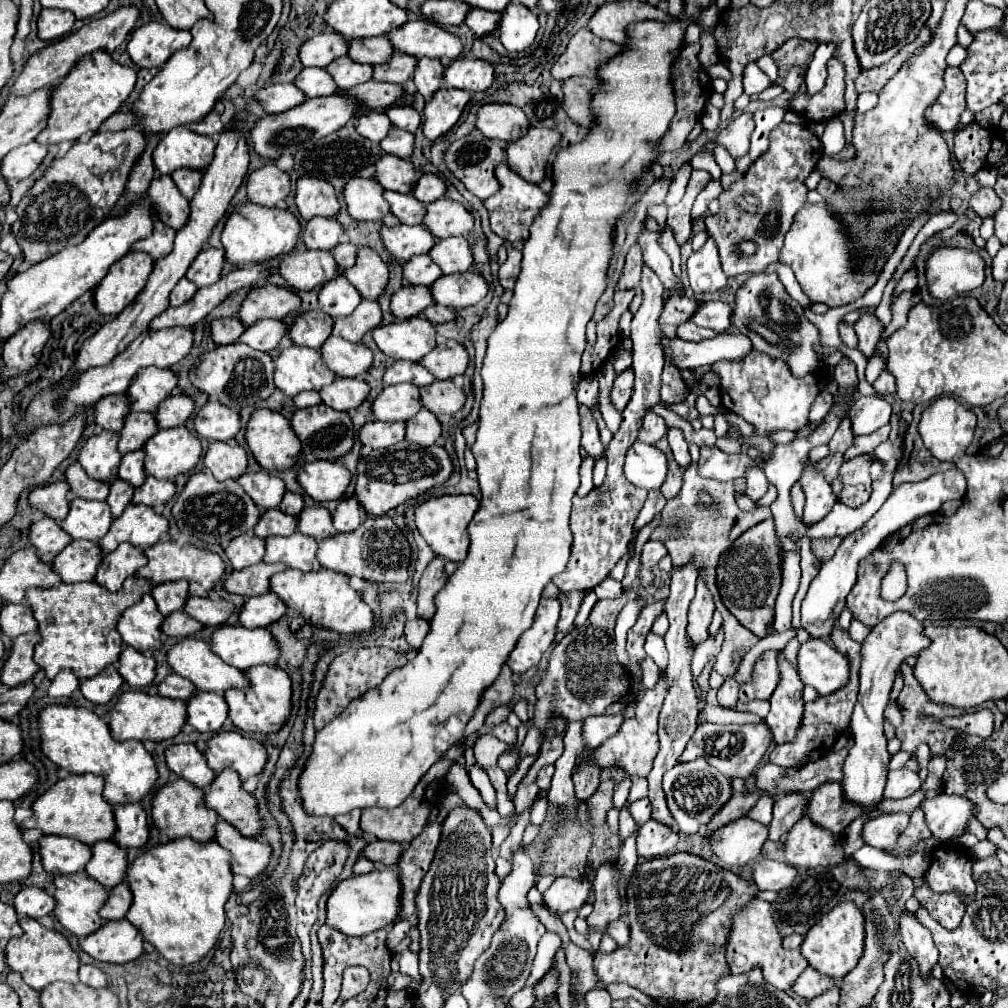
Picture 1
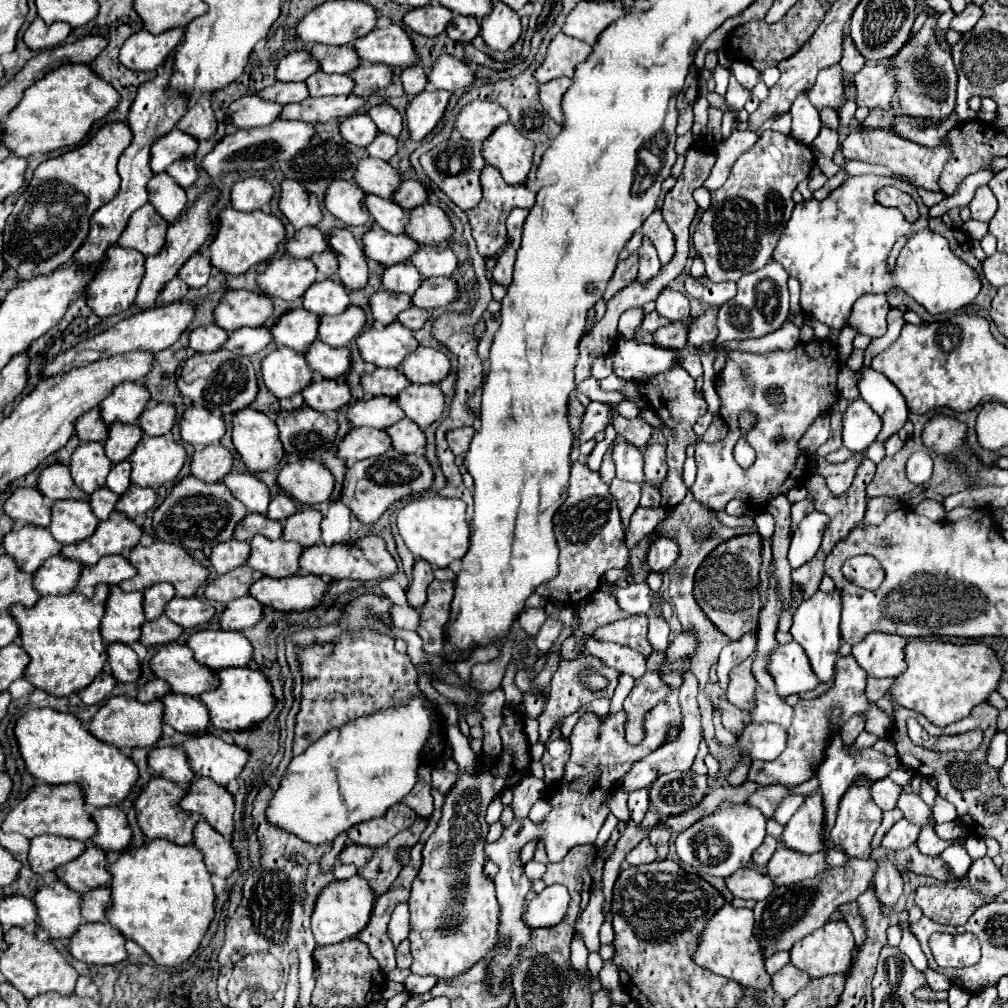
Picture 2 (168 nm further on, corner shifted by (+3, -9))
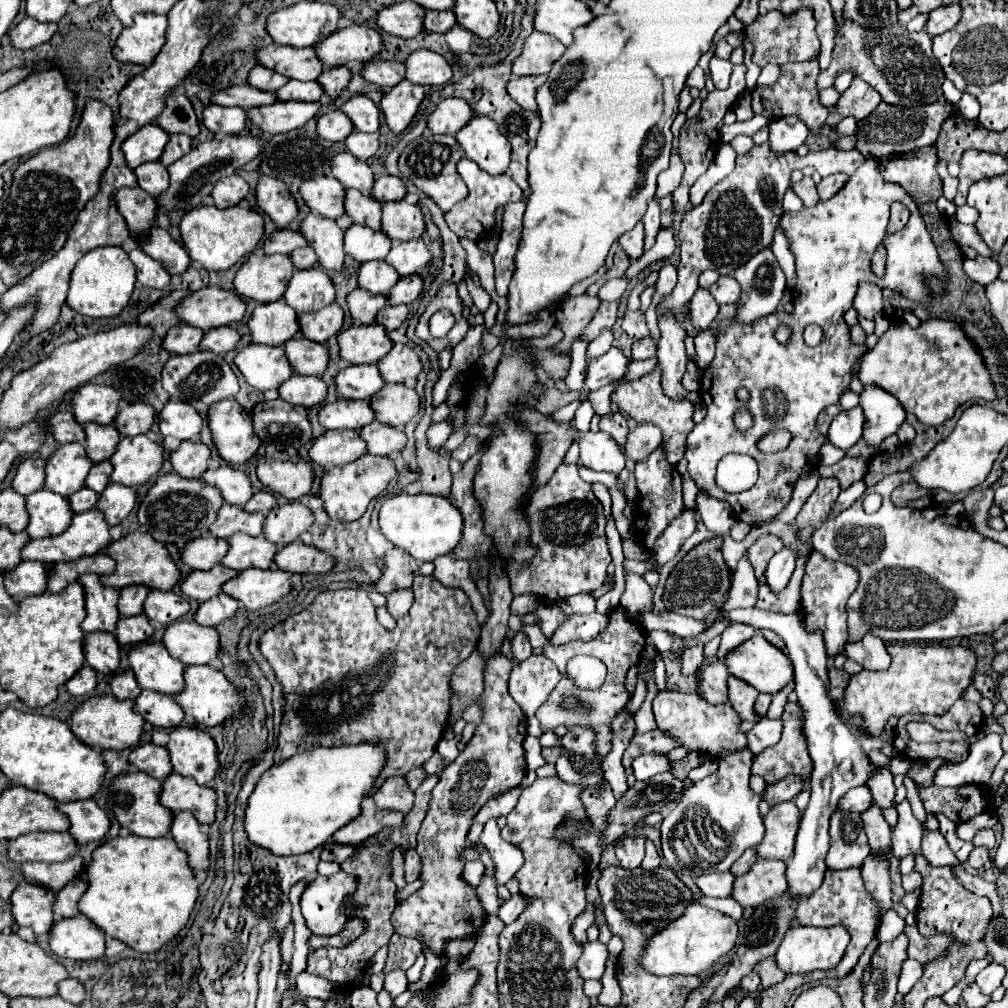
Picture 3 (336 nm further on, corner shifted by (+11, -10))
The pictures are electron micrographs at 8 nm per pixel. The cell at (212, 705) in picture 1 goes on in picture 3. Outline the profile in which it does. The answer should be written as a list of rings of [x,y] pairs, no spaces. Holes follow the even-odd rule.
[[[142,690],[134,700],[134,706],[146,722],[160,728],[176,728],[184,718],[182,708],[172,700],[172,696],[156,690]]]

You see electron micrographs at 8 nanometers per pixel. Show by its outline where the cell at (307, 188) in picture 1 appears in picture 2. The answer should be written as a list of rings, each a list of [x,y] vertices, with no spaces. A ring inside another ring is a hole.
[[[282,181],[282,193],[280,193],[280,211],[288,217],[288,221],[296,227],[308,227],[318,225],[322,221],[322,211],[318,205],[318,197],[306,191],[304,185],[298,181]]]

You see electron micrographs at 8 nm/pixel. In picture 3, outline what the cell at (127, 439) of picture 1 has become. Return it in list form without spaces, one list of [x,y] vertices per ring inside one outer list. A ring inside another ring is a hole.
[[[88,422],[84,424],[84,432],[86,432],[86,454],[94,464],[108,460],[110,454],[116,450],[116,444],[120,442],[120,434],[112,424],[102,426],[96,422]]]

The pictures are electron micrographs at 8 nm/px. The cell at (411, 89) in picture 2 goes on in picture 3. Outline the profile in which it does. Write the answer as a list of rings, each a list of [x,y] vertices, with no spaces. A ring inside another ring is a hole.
[[[370,60],[362,66],[360,74],[388,92],[388,88],[396,86],[404,78],[404,64],[394,60]]]

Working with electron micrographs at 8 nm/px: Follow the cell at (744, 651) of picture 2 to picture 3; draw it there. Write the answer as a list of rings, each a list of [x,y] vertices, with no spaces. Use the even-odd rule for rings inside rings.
[[[732,624],[728,626],[724,632],[722,632],[722,644],[720,644],[720,650],[718,650],[718,660],[720,656],[724,656],[724,652],[728,648],[734,648],[736,644],[742,644],[742,640],[748,640],[748,636],[754,636],[756,634],[756,628],[754,626],[748,626],[748,624]]]

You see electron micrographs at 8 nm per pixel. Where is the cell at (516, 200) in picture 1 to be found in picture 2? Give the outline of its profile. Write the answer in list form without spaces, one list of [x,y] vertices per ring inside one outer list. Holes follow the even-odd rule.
[[[486,165],[482,175],[480,175],[480,183],[484,189],[484,197],[478,203],[478,207],[468,209],[466,215],[470,217],[470,225],[472,225],[472,235],[478,243],[478,251],[482,257],[492,257],[496,253],[500,253],[500,249],[504,247],[504,233],[506,233],[506,217],[514,207],[522,207],[522,209],[532,209],[532,205],[536,203],[536,195],[526,187],[526,185],[508,185],[504,183],[500,171],[496,171],[496,167]]]

